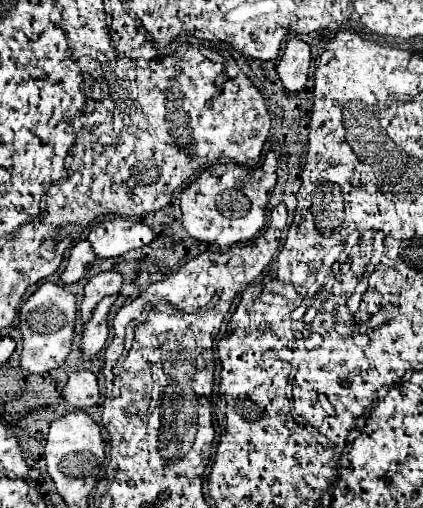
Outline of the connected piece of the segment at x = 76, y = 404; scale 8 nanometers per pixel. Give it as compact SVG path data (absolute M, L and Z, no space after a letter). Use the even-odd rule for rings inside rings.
M71 372L69 382L61 390L61 398L77 410L85 410L97 404L99 386L97 378L91 372Z

